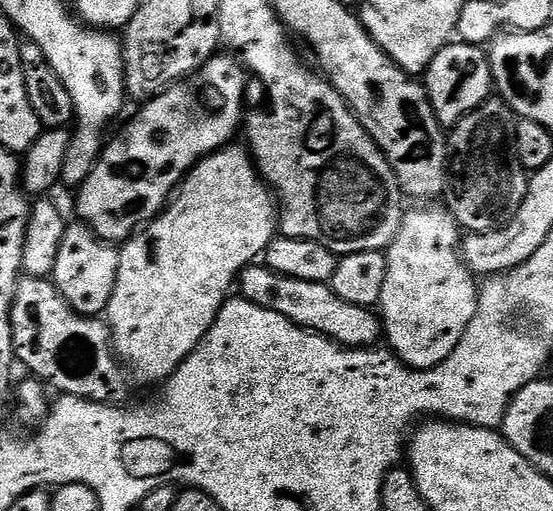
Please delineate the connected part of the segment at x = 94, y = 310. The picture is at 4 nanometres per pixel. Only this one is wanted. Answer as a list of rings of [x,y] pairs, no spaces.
[[[73,219],[63,231],[63,243],[59,243],[59,255],[55,259],[51,280],[76,313],[82,313],[84,317],[101,317],[111,303],[120,262],[121,254],[116,244],[97,237],[84,221]]]

